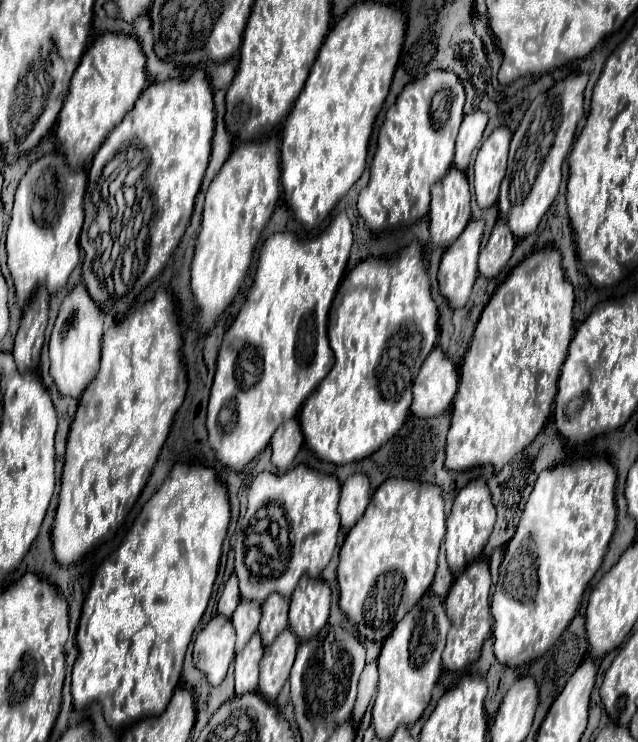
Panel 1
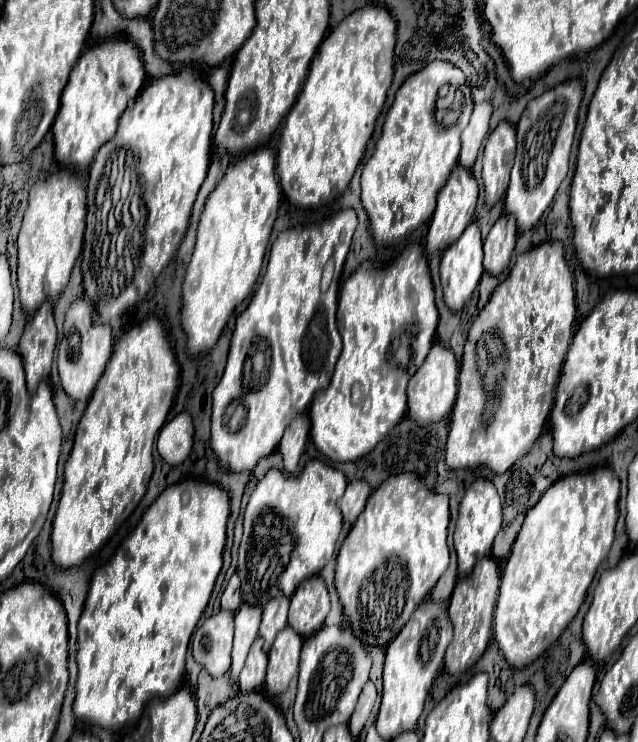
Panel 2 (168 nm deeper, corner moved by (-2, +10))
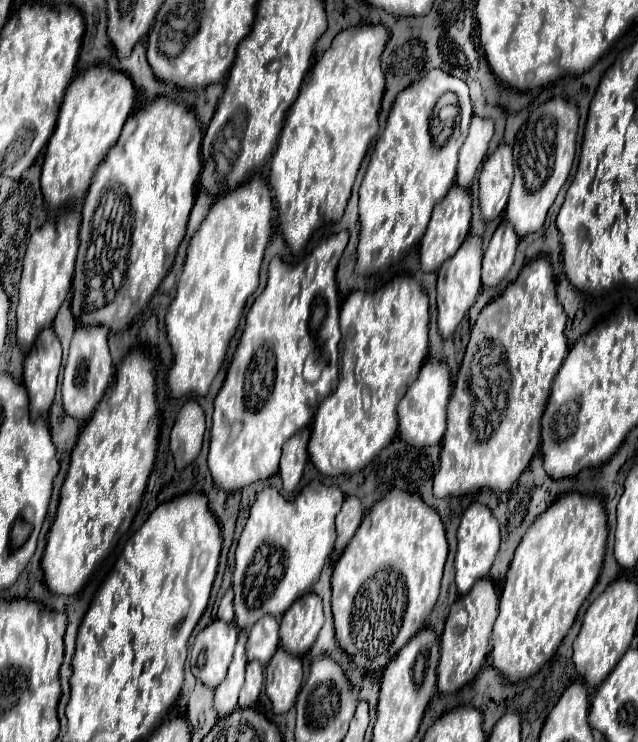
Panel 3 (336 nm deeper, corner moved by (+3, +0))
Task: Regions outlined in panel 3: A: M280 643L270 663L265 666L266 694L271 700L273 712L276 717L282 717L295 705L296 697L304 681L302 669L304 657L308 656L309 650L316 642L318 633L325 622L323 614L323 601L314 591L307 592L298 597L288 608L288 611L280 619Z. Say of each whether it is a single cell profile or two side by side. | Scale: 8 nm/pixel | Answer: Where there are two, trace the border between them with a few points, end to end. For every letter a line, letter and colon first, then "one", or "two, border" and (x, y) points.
A: two, border (279, 647), (283, 647), (290, 653), (303, 658)

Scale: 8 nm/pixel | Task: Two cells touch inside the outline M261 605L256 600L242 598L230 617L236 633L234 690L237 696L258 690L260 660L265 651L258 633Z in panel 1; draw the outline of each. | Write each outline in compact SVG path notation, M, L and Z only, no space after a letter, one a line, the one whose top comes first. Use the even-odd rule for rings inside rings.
M242 598L237 609L230 617L234 632L236 633L235 651L241 651L252 639L254 633L258 631L258 626L262 616L262 603L256 600Z
M258 631L254 633L252 639L248 640L248 644L241 651L236 651L234 656L234 690L237 696L258 690L260 660L264 651L265 648Z

